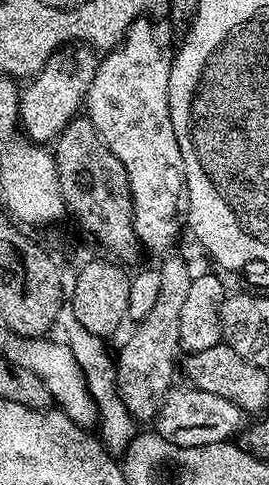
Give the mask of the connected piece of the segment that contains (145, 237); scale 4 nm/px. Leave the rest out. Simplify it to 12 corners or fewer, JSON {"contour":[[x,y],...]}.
{"contour":[[147,18],[96,65],[86,115],[128,171],[140,243],[176,244],[188,183],[174,59]]}

